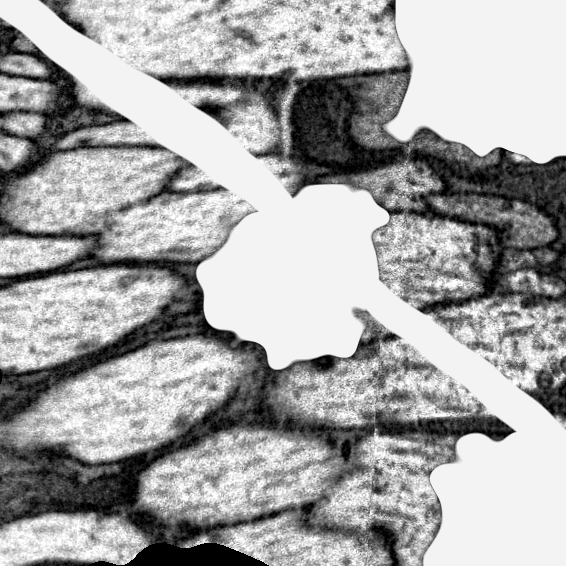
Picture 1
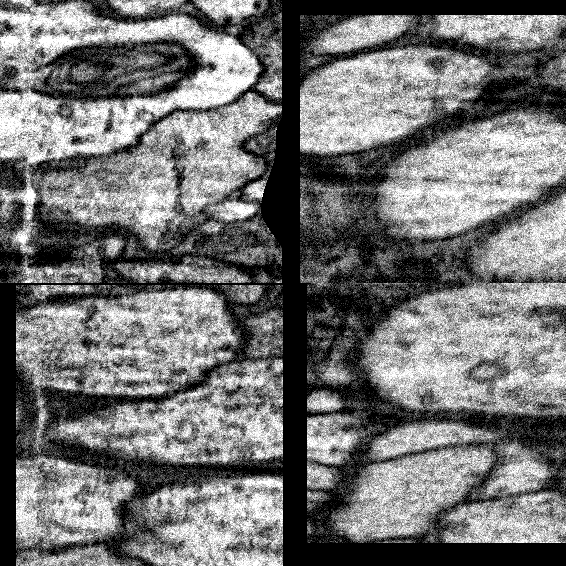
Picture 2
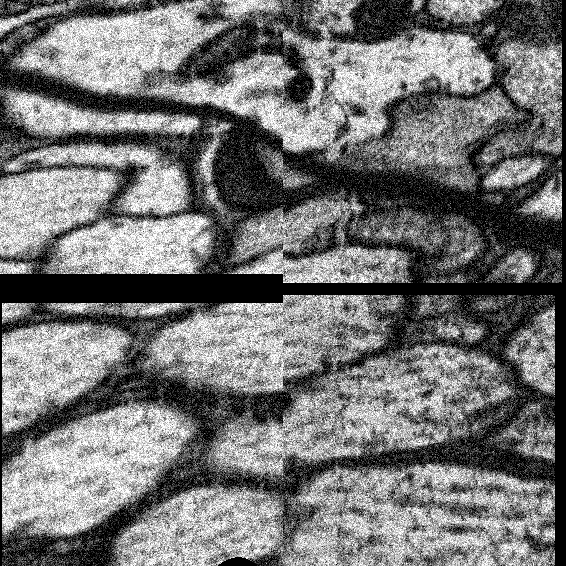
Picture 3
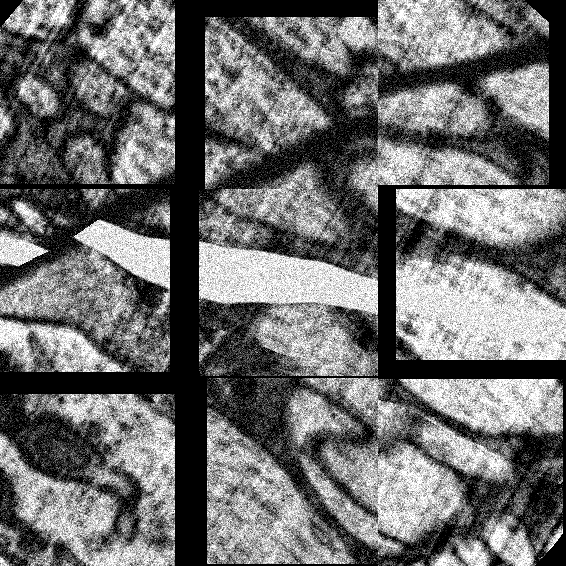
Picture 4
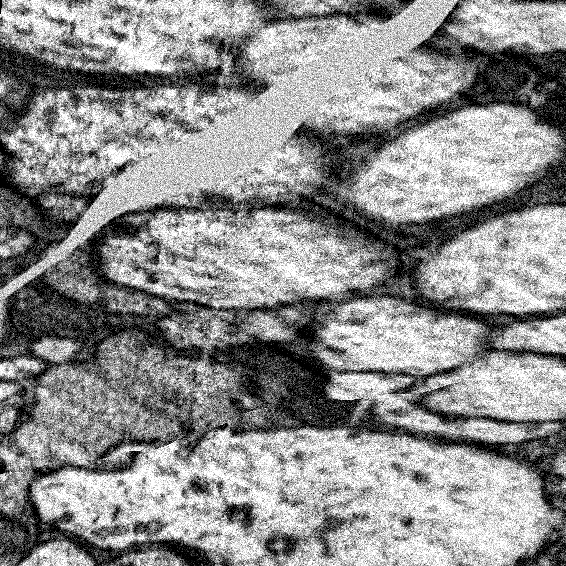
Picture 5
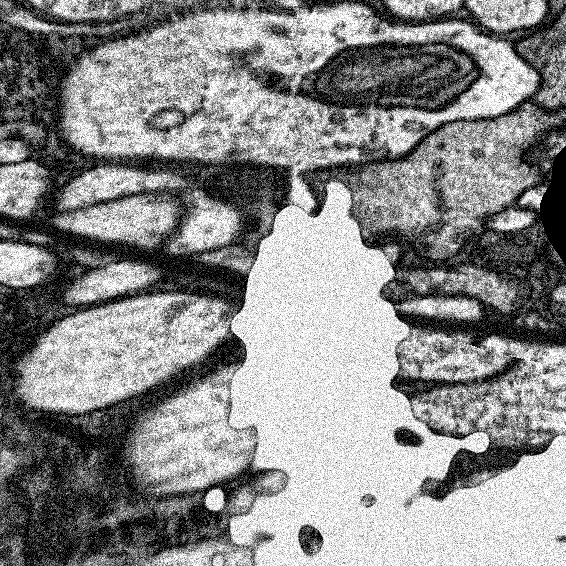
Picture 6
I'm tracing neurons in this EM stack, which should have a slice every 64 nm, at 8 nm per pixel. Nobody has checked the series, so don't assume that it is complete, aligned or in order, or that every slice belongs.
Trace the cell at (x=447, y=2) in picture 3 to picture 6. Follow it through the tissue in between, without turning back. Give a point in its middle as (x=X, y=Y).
(x=502, y=3)

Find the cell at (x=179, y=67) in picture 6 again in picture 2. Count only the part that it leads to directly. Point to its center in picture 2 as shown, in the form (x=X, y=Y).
(x=502, y=346)

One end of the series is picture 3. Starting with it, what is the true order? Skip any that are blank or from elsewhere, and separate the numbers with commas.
3, 1, 5, 4, 2, 6

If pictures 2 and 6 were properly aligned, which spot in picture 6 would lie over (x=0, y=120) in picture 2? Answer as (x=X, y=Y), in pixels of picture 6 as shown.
(x=266, y=127)

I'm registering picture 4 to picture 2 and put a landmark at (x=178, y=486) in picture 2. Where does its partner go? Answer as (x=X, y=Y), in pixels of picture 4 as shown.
(x=284, y=45)

